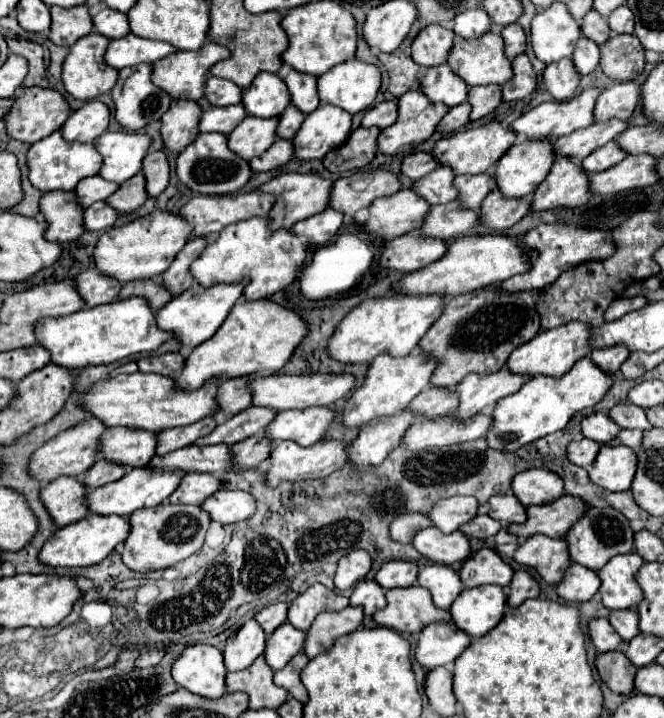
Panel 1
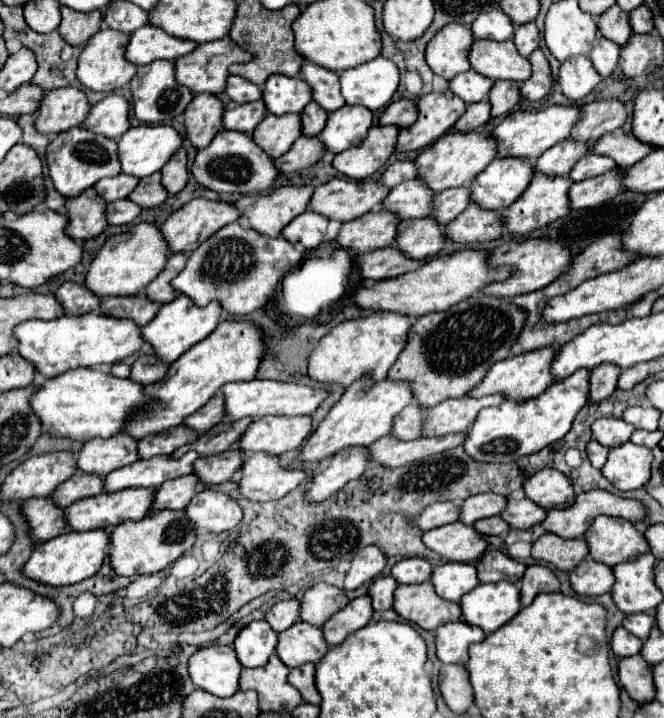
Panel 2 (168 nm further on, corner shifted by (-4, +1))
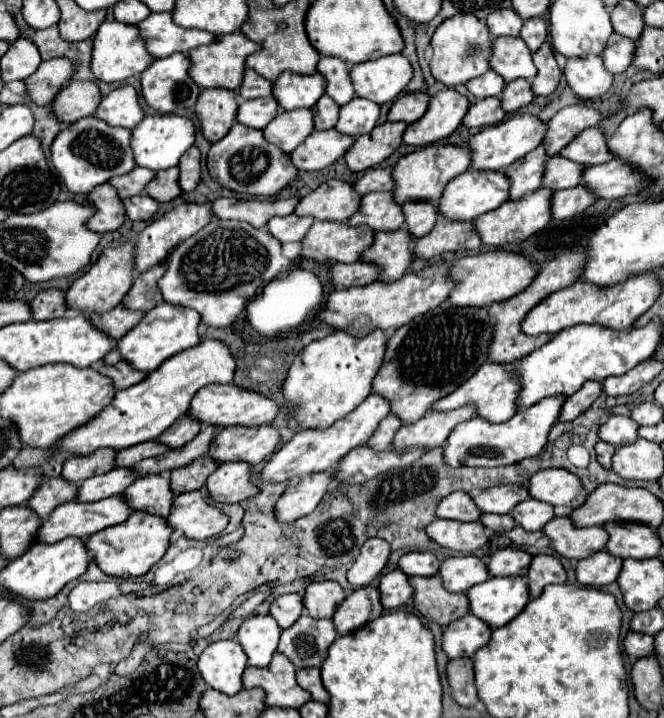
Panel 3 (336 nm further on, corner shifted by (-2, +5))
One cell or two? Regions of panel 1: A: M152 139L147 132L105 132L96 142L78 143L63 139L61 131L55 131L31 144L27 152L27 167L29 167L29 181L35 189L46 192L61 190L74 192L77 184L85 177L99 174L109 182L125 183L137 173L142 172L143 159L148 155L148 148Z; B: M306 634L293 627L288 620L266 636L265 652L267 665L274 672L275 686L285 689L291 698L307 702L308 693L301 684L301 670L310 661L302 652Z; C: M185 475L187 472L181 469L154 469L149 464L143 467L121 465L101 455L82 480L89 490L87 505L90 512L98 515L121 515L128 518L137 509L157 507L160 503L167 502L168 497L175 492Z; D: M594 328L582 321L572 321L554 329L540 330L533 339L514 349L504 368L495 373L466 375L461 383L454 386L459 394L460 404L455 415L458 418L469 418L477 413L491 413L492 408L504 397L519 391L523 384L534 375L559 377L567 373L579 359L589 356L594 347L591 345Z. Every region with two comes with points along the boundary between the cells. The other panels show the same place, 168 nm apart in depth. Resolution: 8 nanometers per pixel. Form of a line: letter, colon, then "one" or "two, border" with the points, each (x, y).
A: two, border (94, 142), (94, 146), (101, 158), (98, 173)
B: two, border (301, 652), (297, 652), (274, 672)
C: two, border (128, 466), (127, 470), (118, 479), (106, 482), (89, 491)
D: two, border (505, 367), (515, 373), (523, 372), (529, 377)

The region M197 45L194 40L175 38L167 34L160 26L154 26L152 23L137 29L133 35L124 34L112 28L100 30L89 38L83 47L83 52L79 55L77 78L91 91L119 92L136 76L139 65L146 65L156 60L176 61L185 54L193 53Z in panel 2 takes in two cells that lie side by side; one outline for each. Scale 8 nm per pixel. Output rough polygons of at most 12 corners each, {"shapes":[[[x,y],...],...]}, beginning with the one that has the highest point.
{"shapes":[[[148,23],[131,35],[126,58],[137,67],[193,53],[194,40]],[[100,30],[78,59],[81,84],[119,92],[138,67],[126,58],[130,34]]]}

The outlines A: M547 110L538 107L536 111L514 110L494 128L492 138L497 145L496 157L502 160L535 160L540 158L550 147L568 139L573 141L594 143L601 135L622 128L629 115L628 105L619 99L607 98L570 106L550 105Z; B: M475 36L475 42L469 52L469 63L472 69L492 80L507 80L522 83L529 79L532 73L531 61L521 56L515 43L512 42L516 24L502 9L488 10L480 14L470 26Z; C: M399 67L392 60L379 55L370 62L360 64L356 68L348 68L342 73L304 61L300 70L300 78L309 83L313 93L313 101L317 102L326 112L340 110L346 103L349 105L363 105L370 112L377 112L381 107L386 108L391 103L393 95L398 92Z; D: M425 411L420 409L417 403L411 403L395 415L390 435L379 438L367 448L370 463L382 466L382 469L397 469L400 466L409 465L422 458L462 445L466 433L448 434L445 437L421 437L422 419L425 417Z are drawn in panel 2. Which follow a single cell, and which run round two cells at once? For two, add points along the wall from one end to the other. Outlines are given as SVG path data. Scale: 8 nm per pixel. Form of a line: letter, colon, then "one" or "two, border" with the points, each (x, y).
A: two, border (580, 106), (580, 113), (569, 130), (570, 138)
B: two, border (476, 39), (494, 40), (511, 39)
C: two, border (340, 73), (339, 90), (346, 102)
D: two, border (389, 435), (393, 435), (401, 440), (411, 440), (418, 436), (420, 437)

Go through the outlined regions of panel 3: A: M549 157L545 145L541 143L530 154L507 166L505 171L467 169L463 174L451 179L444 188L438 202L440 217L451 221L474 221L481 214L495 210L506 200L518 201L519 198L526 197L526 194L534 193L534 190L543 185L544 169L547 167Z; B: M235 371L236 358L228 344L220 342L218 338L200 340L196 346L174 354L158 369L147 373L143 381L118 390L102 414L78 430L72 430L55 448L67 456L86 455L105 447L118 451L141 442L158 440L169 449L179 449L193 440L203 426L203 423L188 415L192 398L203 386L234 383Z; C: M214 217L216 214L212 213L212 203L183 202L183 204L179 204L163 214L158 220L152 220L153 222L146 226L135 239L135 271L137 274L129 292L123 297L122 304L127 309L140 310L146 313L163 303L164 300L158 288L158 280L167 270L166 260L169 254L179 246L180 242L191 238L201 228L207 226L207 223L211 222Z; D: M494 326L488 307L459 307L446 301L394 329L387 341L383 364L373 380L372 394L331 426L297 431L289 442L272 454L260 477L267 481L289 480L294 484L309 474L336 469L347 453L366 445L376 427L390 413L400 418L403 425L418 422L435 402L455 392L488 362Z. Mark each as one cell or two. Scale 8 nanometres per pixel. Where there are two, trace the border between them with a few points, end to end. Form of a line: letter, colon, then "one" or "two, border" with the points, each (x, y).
A: two, border (504, 171), (503, 174), (508, 181), (507, 192), (510, 198)
B: two, border (187, 414), (185, 413), (179, 417), (158, 439)
C: two, border (165, 263), (161, 262), (153, 265), (137, 274)
D: two, border (372, 393), (378, 393), (384, 397), (390, 405), (391, 412)

